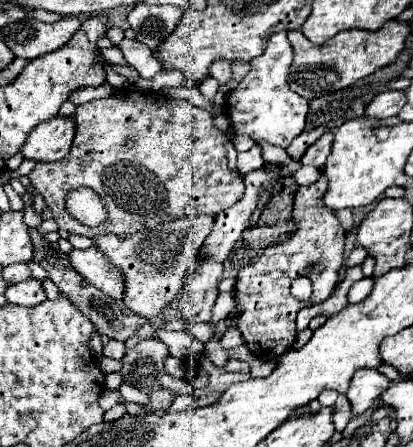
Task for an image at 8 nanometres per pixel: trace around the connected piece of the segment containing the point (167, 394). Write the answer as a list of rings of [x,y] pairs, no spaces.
[[[152,390],[150,392],[150,402],[148,406],[152,406],[152,412],[158,412],[158,414],[164,414],[166,408],[170,406],[174,394],[170,390]]]

